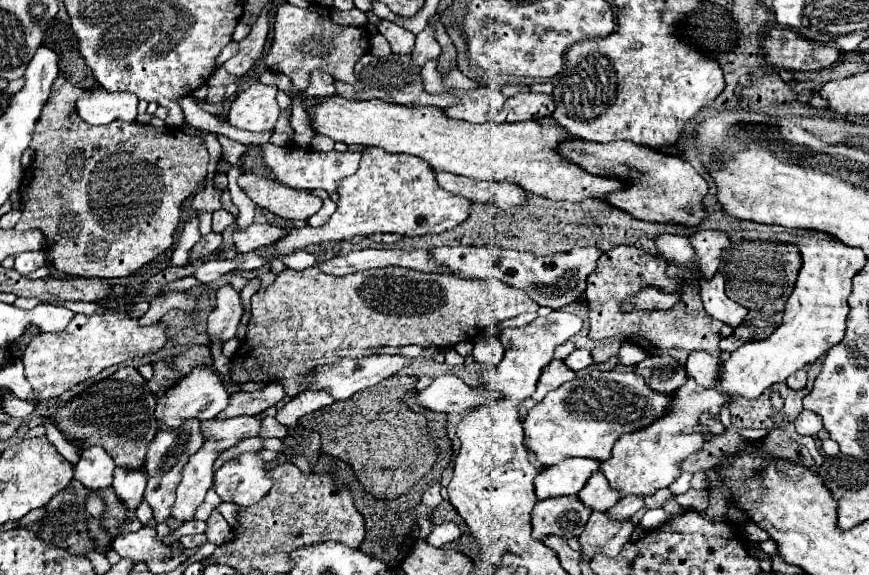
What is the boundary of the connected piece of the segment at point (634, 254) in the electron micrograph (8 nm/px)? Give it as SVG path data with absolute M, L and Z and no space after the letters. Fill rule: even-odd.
M616 246L604 252L598 260L596 270L588 276L588 286L584 290L584 300L590 306L590 340L624 336L626 340L632 340L634 344L644 348L648 354L672 354L680 364L686 362L692 350L706 350L708 354L720 356L720 340L728 338L734 330L728 324L714 320L706 314L700 290L696 290L696 286L688 286L682 300L666 312L634 310L624 314L620 310L620 302L626 296L636 294L636 290L642 290L644 286L660 286L660 290L672 290L672 282L664 278L664 270L666 262L662 256L652 256L640 248Z

